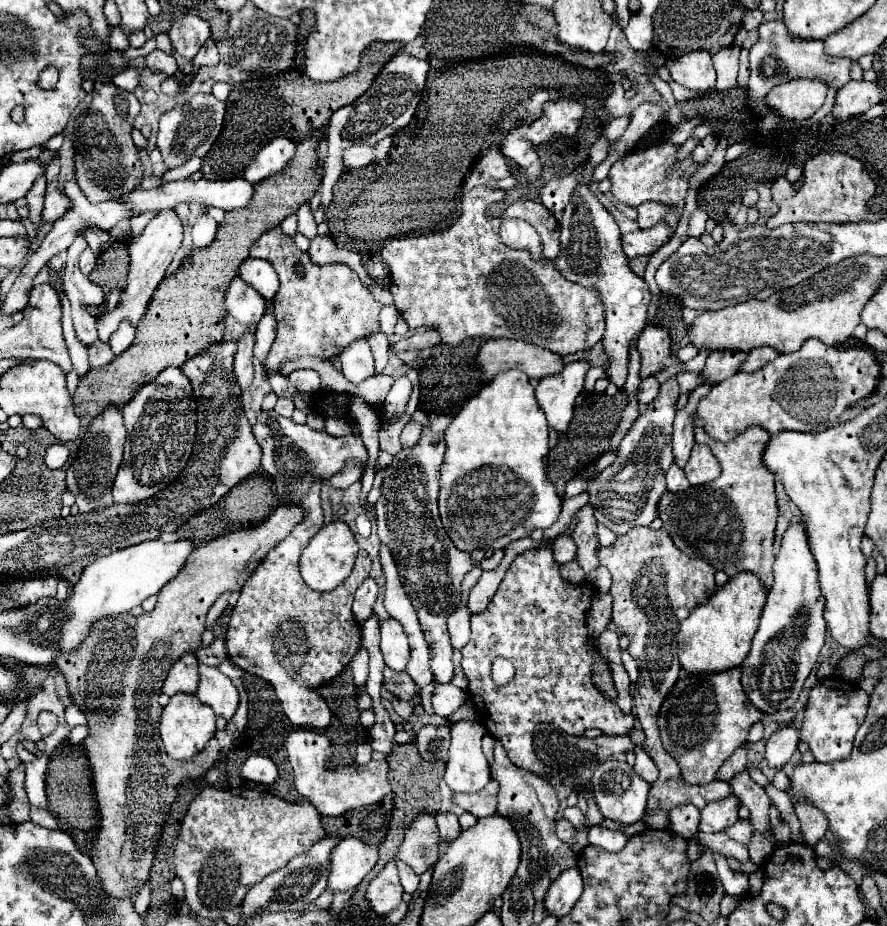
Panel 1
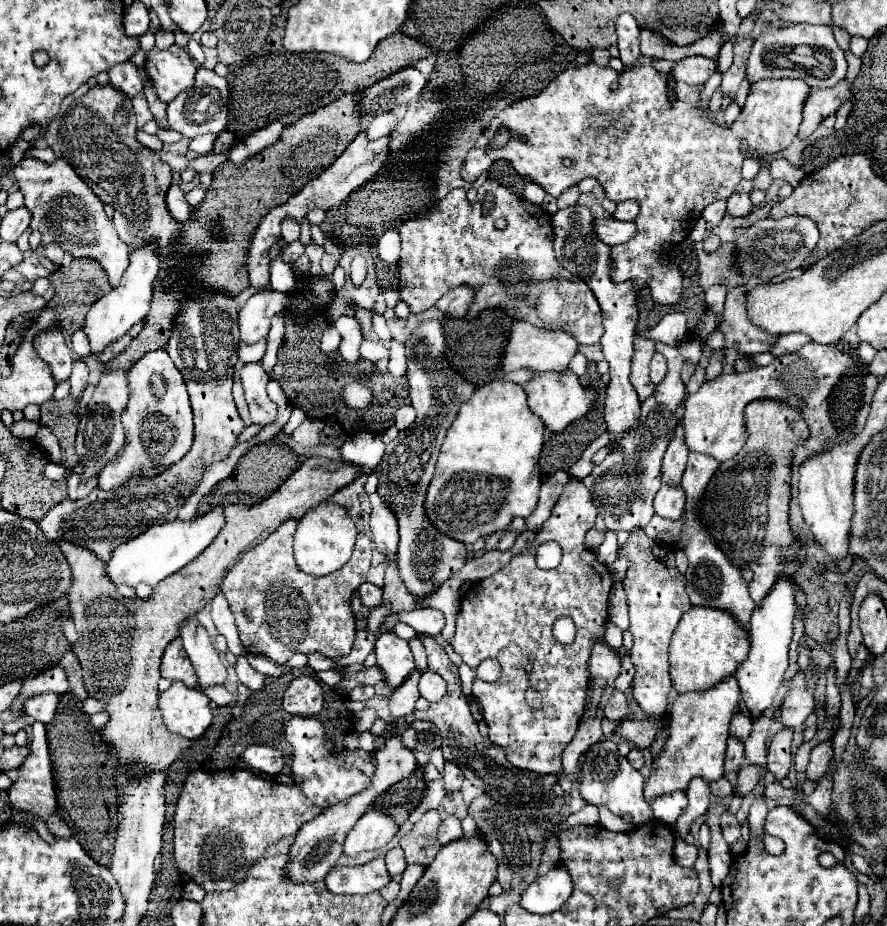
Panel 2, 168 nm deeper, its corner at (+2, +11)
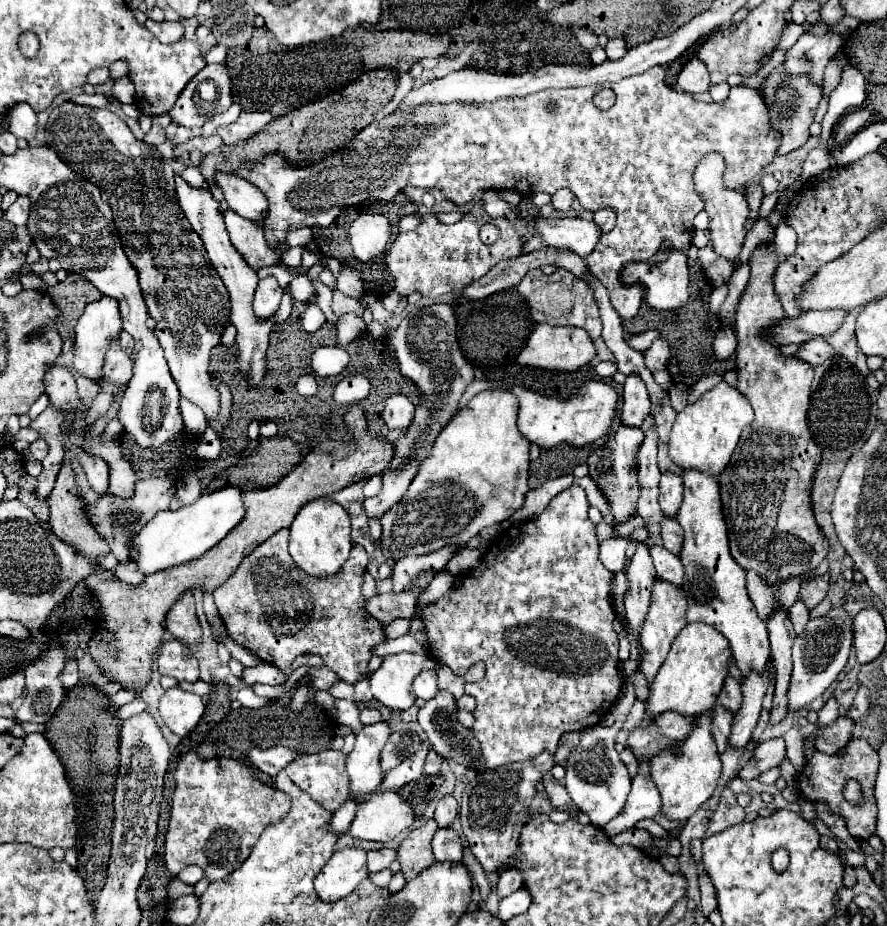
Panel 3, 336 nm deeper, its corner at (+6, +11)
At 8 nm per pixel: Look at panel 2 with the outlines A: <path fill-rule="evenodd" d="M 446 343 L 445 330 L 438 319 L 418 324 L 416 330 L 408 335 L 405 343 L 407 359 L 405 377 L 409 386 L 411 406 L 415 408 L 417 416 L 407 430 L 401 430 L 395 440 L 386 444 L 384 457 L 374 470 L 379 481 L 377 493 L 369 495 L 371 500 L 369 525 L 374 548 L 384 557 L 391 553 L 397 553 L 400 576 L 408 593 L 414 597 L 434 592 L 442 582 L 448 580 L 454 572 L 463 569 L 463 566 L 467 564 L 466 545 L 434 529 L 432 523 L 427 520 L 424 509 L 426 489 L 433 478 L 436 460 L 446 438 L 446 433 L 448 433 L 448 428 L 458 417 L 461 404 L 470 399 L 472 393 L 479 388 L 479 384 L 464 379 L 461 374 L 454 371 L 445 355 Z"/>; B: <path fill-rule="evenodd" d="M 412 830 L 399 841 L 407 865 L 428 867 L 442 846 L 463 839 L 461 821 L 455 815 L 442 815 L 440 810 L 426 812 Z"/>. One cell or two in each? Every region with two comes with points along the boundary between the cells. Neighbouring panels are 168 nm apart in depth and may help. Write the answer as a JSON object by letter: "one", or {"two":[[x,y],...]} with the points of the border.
{"A":{"two":[[376,493],[388,504],[397,521],[397,552]]},"B":{"two":[[443,816],[437,827],[437,840],[442,845]]}}

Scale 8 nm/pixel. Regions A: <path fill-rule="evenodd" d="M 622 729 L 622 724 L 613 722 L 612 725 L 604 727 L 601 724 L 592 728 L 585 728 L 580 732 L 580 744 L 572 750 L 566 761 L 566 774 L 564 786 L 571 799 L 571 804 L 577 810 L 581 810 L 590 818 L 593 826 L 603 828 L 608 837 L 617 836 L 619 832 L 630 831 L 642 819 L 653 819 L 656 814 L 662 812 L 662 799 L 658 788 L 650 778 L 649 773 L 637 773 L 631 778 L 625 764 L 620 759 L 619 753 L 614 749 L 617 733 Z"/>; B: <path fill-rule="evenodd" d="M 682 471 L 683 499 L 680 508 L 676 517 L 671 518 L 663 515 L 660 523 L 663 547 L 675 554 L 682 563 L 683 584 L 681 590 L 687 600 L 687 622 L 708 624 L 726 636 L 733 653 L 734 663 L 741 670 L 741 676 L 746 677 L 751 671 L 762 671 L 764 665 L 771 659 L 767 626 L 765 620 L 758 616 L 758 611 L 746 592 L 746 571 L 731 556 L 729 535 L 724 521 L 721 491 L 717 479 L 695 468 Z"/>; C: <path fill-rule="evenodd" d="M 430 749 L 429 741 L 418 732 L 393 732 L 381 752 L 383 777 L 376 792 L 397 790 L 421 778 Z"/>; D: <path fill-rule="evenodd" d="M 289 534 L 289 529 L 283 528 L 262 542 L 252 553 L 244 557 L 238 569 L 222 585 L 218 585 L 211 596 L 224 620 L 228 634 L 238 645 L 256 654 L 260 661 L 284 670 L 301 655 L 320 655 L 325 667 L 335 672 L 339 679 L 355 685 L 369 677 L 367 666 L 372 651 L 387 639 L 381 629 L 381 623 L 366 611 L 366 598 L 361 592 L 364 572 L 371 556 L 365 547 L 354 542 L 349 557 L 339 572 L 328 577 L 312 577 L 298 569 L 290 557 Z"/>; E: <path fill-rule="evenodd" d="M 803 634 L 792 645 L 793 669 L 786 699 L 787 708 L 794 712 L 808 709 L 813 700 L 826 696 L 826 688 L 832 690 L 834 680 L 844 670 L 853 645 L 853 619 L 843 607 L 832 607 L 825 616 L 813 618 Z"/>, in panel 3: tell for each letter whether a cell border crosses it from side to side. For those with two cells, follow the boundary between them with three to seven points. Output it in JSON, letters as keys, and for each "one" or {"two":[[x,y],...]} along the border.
{"A":{"two":[[632,778],[630,780],[629,793],[621,810],[602,827]]},"B":{"two":[[674,518],[682,531],[682,540],[677,557]]},"C":{"two":[[424,740],[414,752],[406,755],[400,763],[382,772]]},"D":"one","E":"one"}

